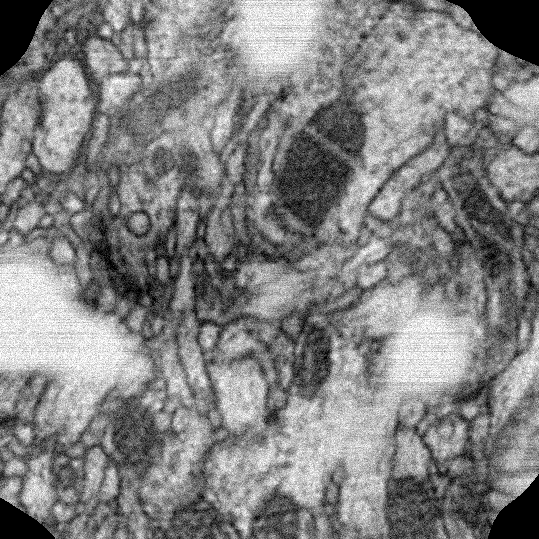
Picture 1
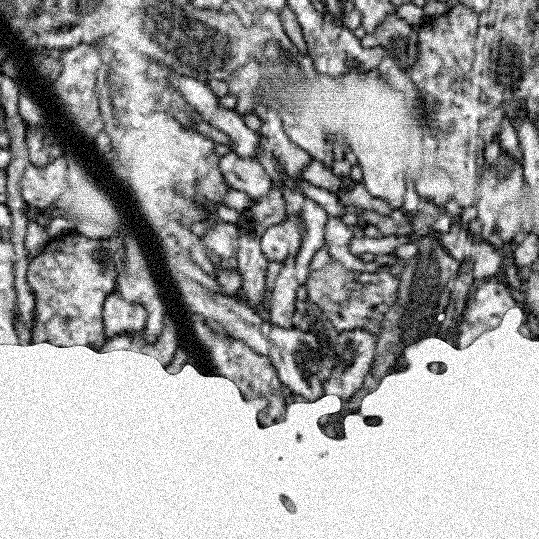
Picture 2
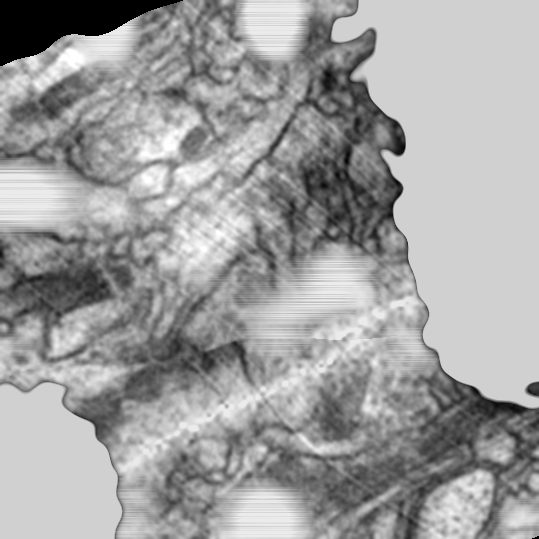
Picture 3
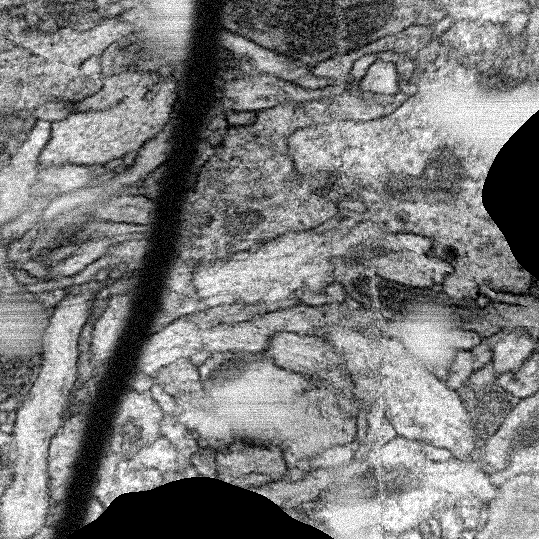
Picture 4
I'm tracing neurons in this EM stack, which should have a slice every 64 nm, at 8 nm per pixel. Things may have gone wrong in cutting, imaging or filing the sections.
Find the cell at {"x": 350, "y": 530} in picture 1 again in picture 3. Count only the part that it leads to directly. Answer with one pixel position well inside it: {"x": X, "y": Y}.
{"x": 233, "y": 153}

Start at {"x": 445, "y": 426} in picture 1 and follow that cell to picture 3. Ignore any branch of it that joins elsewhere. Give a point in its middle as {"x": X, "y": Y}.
{"x": 219, "y": 46}

